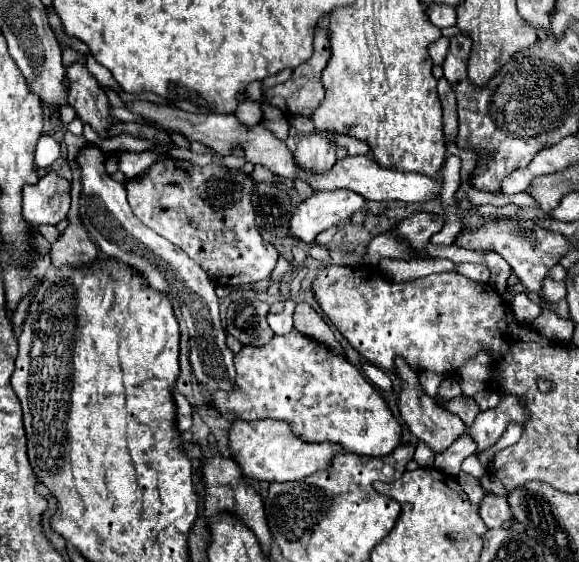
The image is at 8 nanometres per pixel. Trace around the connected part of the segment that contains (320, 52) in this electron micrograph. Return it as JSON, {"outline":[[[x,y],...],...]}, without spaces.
{"outline":[[[319,24],[315,28],[315,42],[313,42],[315,50],[313,50],[313,56],[303,62],[301,66],[297,66],[291,74],[291,78],[283,84],[277,84],[269,90],[263,90],[263,96],[267,98],[269,104],[273,104],[275,108],[283,110],[285,114],[299,114],[299,116],[311,116],[311,112],[321,104],[323,96],[325,96],[325,90],[323,90],[323,84],[321,84],[321,72],[323,68],[327,66],[329,62],[329,56],[331,56],[331,48],[329,48],[329,32],[323,24]]]}

